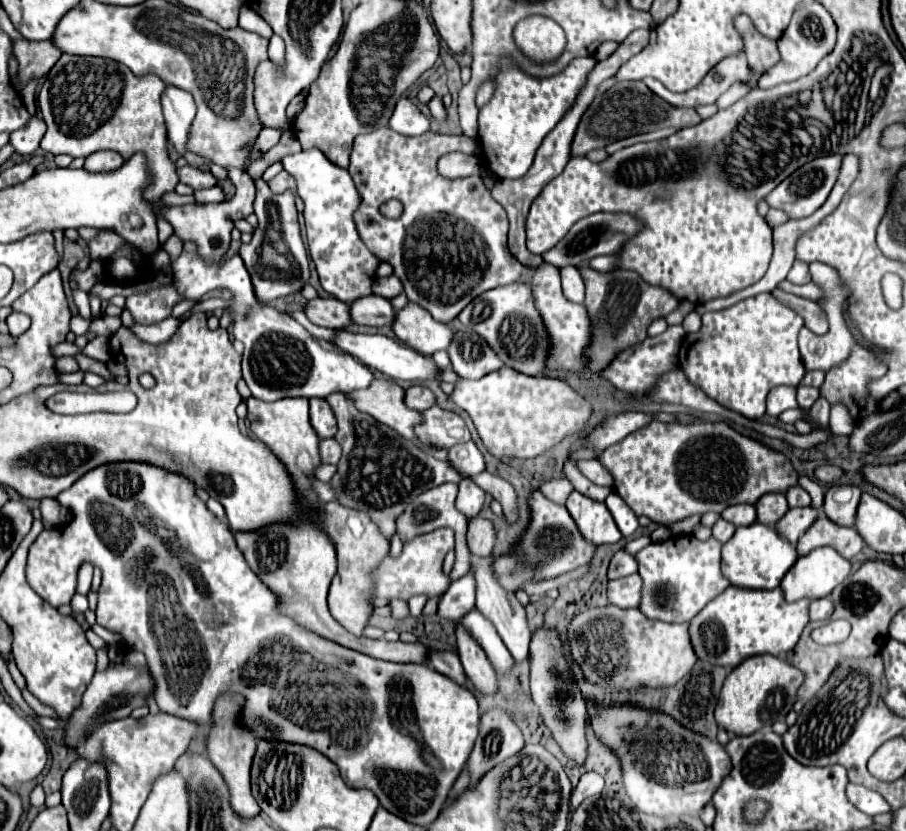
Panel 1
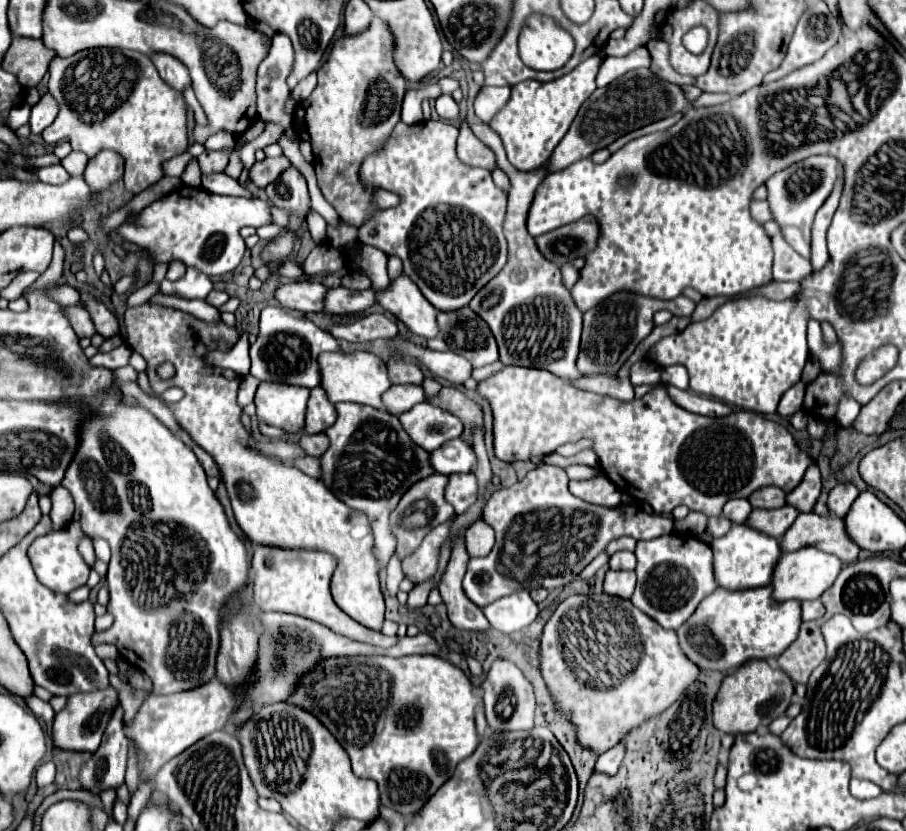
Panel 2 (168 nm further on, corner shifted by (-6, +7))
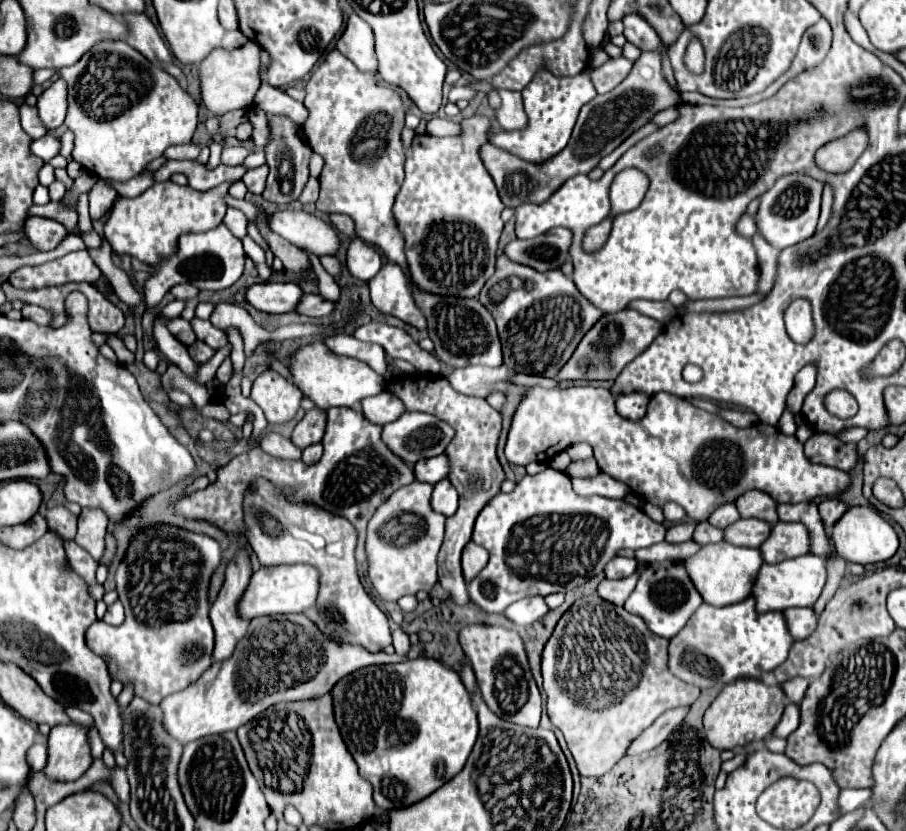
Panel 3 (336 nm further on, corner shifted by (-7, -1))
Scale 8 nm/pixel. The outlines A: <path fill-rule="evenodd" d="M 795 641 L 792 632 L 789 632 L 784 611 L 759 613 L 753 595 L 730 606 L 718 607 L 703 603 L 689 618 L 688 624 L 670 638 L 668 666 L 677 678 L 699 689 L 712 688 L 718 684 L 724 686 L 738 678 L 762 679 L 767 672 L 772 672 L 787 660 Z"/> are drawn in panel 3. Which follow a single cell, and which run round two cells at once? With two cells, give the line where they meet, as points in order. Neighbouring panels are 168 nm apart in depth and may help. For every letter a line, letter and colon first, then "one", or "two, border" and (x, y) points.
A: one

